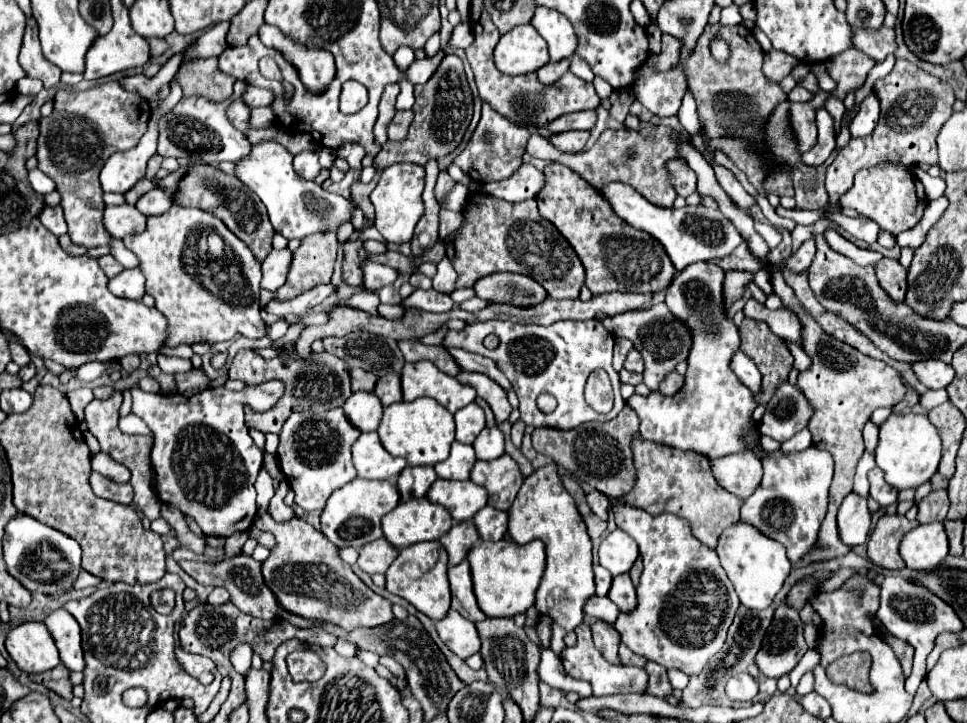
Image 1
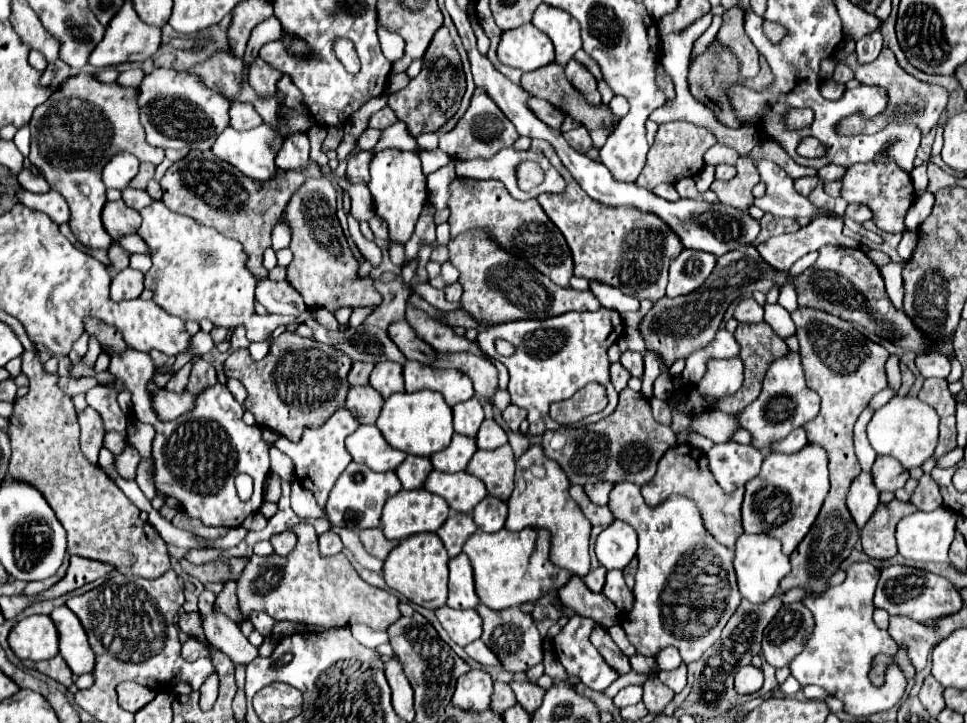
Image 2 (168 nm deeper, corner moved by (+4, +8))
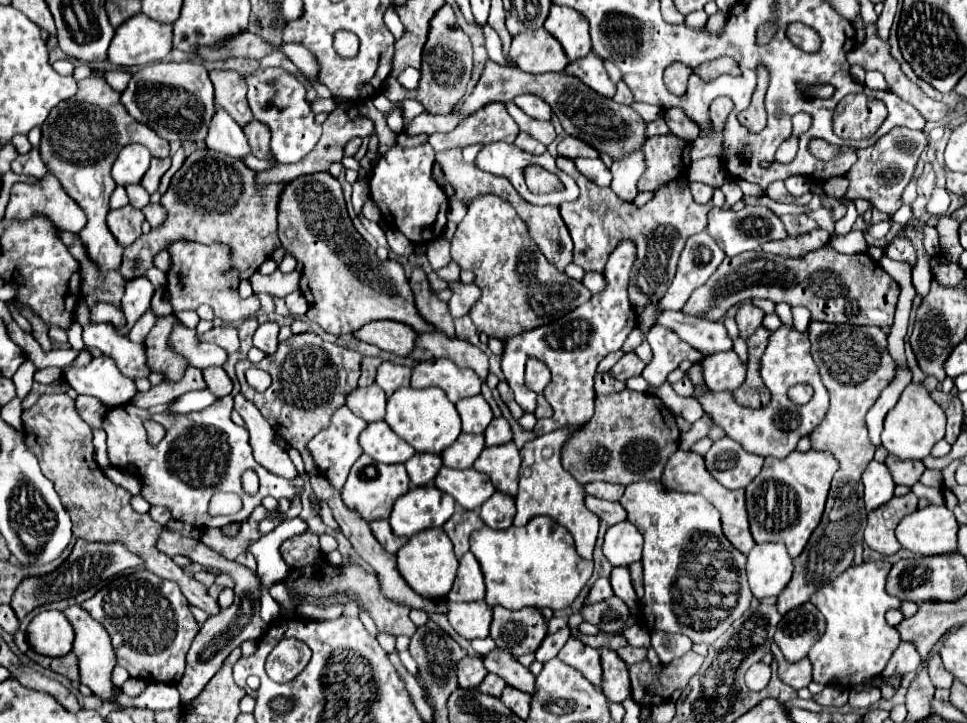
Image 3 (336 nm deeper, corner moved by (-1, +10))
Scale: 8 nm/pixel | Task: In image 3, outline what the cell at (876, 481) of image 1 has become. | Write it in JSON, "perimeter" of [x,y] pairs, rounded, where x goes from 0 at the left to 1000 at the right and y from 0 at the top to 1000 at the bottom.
{"perimeter":[[[918,629],[916,643],[918,643],[927,671],[939,671],[939,674],[943,674],[958,649],[953,638],[931,638],[929,632],[922,632],[922,629]]]}

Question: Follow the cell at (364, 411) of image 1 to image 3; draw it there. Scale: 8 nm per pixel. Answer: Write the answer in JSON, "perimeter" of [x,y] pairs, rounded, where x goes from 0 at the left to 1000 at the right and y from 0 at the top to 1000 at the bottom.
{"perimeter":[[[391,533],[370,535],[358,552],[358,563],[364,571],[368,571],[370,577],[374,577],[378,585],[395,582],[397,571],[399,571],[399,546],[397,546],[397,541]]]}

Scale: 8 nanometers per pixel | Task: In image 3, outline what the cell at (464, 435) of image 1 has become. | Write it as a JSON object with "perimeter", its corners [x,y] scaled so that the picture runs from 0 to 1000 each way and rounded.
{"perimeter":[[[490,546],[480,555],[474,555],[472,566],[476,571],[480,599],[501,599],[501,593],[509,582],[509,566],[498,546]]]}

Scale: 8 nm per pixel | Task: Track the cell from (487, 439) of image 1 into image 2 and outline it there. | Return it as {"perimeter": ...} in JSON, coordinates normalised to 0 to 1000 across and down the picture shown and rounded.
{"perimeter":[[[502,580],[491,607],[493,607],[495,621],[510,624],[510,621],[514,621],[514,618],[524,613],[524,599],[510,580]]]}

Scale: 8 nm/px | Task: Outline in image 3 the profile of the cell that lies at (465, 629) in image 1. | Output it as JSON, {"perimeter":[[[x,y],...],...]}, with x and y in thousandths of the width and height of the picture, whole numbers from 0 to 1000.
{"perimeter":[[[503,831],[463,834],[463,859],[480,884],[501,884],[507,876],[509,840]]]}

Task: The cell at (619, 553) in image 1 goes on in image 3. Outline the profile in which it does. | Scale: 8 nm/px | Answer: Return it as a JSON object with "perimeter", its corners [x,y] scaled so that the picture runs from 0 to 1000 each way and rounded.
{"perimeter":[[[645,721],[645,723],[629,729],[623,759],[625,759],[627,773],[635,784],[641,784],[641,781],[647,784],[647,781],[662,776],[664,751],[666,751],[666,746],[664,746],[662,734],[651,721]]]}

